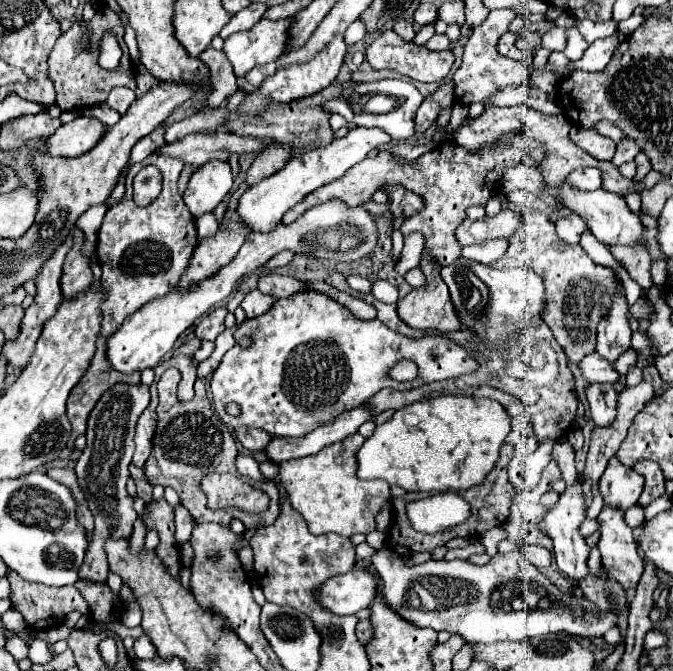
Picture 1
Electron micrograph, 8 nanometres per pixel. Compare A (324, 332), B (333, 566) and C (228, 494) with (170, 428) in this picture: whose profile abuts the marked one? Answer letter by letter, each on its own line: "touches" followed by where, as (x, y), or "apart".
A: touches (217, 412)
B: touches (266, 525)
C: touches (204, 493)

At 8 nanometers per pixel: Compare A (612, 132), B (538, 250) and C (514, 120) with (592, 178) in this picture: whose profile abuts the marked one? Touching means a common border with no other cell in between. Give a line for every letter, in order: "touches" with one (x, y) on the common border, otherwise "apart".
A: apart
B: apart
C: touches (587, 167)

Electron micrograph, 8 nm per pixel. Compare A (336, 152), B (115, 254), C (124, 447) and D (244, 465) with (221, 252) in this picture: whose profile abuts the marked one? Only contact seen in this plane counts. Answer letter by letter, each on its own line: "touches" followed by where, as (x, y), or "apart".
A: touches (239, 214)
B: touches (189, 262)
C: apart
D: apart

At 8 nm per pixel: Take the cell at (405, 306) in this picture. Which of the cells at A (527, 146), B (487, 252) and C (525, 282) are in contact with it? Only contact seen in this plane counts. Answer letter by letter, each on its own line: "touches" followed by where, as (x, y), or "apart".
A: touches (432, 259)
B: apart
C: touches (450, 297)

